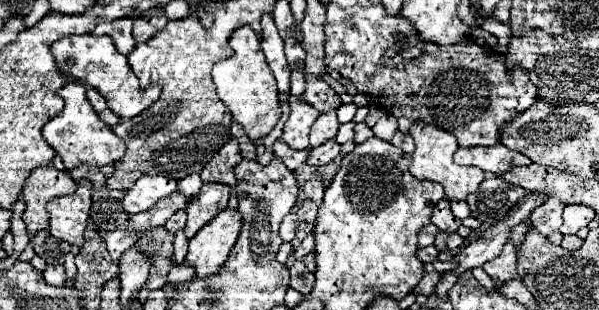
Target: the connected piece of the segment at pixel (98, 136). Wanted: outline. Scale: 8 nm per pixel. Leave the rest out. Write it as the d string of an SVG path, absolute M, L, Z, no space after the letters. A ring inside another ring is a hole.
M67 83L65 87L59 89L59 97L65 101L63 111L53 117L45 127L43 127L43 137L45 141L63 157L65 169L71 171L79 165L89 165L89 167L103 167L103 165L113 165L125 155L125 145L121 143L119 137L113 135L113 129L107 127L93 111L91 103L85 97L85 85L83 83Z

